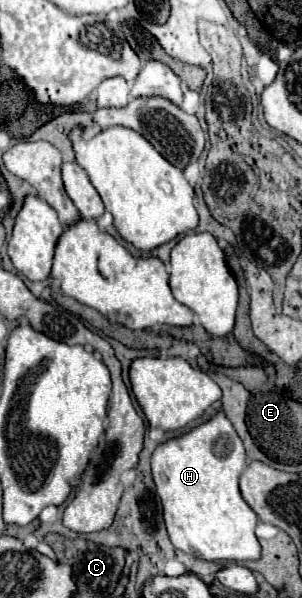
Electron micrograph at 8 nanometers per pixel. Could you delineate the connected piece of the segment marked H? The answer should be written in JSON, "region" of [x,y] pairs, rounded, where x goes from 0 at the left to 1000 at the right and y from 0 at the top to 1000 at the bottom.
{"region":[[[728,689],[623,726],[530,742],[503,759],[503,796],[536,833],[543,873],[570,910],[682,940],[815,940],[861,933],[861,906],[841,893],[848,856],[801,833],[788,799],[815,779],[795,729]]]}

